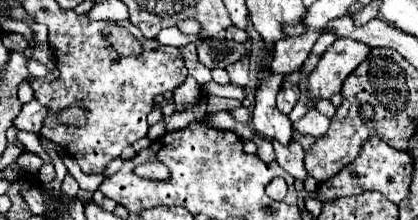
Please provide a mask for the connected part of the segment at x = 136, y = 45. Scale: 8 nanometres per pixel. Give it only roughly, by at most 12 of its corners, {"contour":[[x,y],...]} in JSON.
{"contour":[[109,27],[109,43],[123,55],[141,53],[141,43],[123,27]]}

